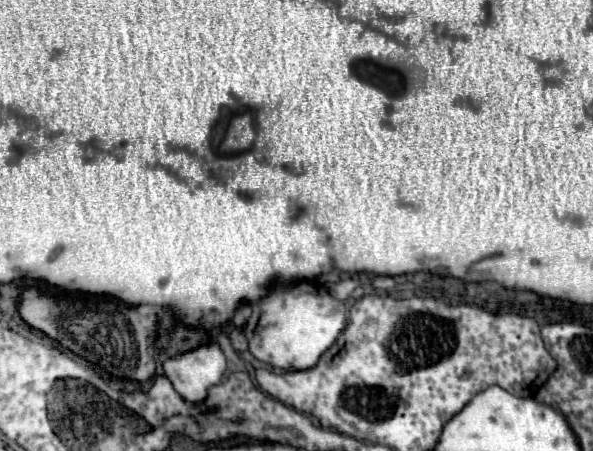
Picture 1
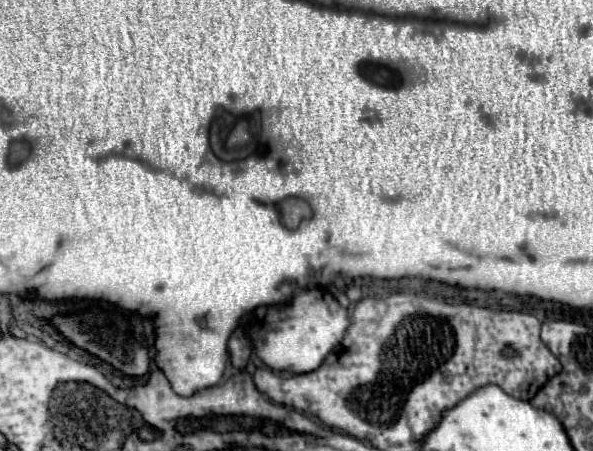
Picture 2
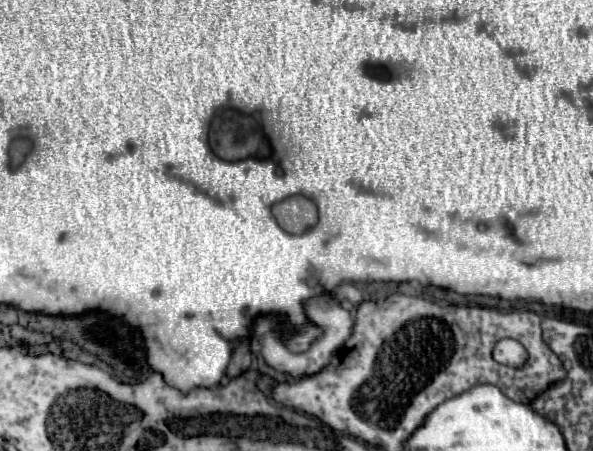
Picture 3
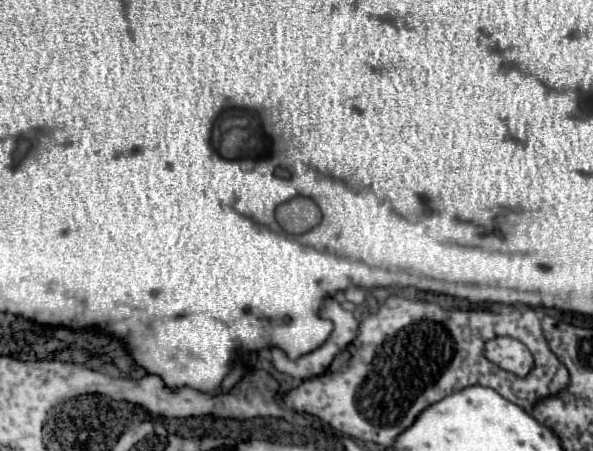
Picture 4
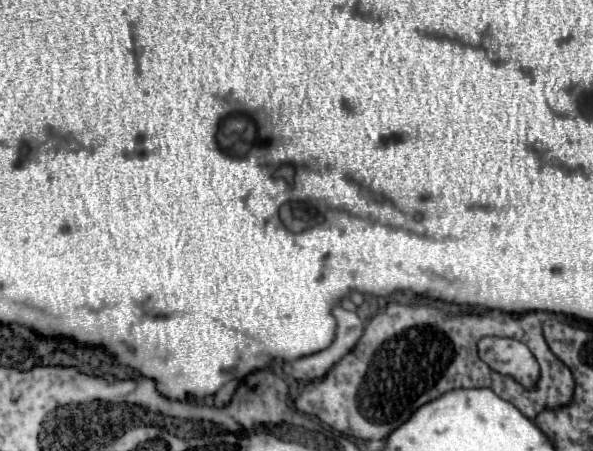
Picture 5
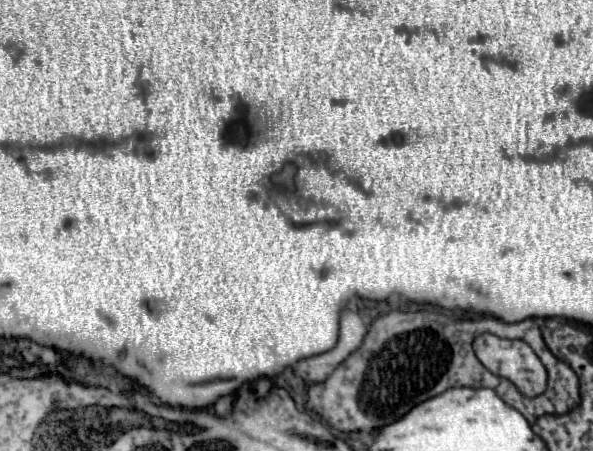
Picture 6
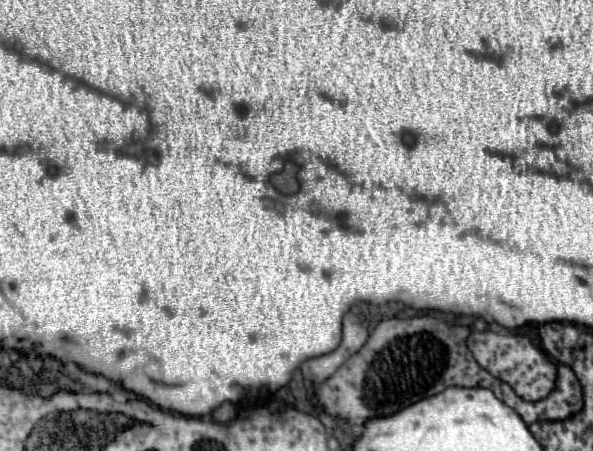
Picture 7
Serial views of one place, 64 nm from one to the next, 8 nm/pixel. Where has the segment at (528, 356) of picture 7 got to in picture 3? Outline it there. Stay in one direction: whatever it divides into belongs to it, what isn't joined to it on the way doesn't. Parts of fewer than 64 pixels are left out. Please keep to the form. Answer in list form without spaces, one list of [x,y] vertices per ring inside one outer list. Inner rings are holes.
[[[504,338],[496,344],[494,348],[494,358],[500,362],[500,364],[508,364],[508,366],[522,366],[528,358],[524,346],[516,340],[510,340],[510,338]]]

